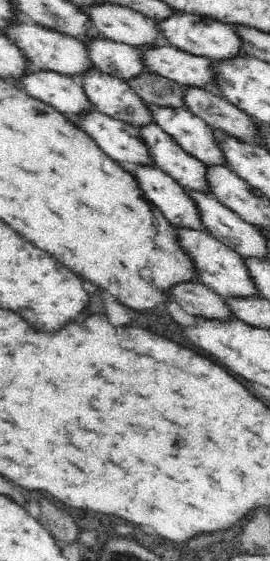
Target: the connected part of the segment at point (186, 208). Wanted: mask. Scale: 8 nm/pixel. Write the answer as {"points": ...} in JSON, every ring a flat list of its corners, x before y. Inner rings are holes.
{"points":[[122,164,131,173,137,189,158,212,172,224,201,228,193,201,183,193,181,185,164,170,152,164]]}

